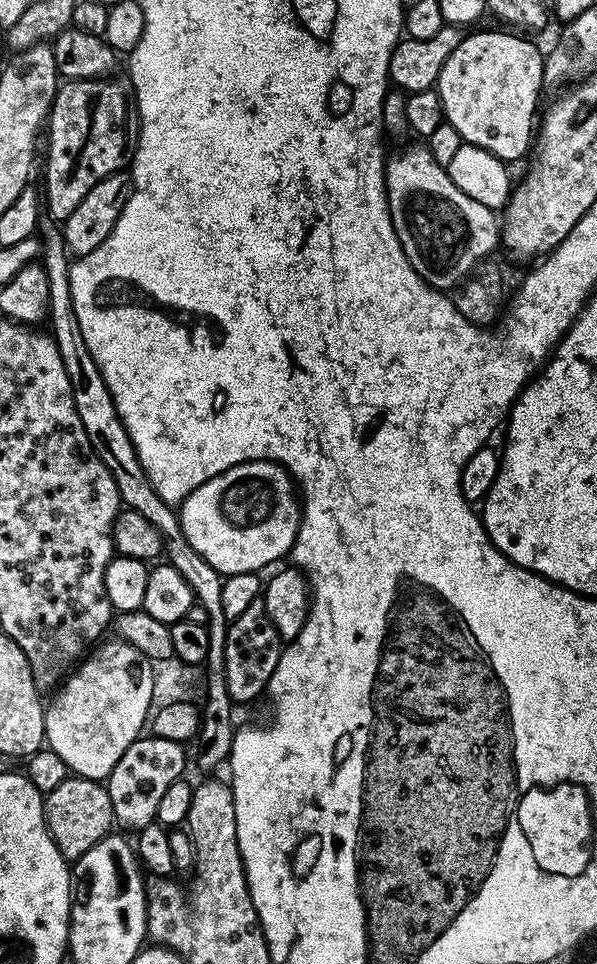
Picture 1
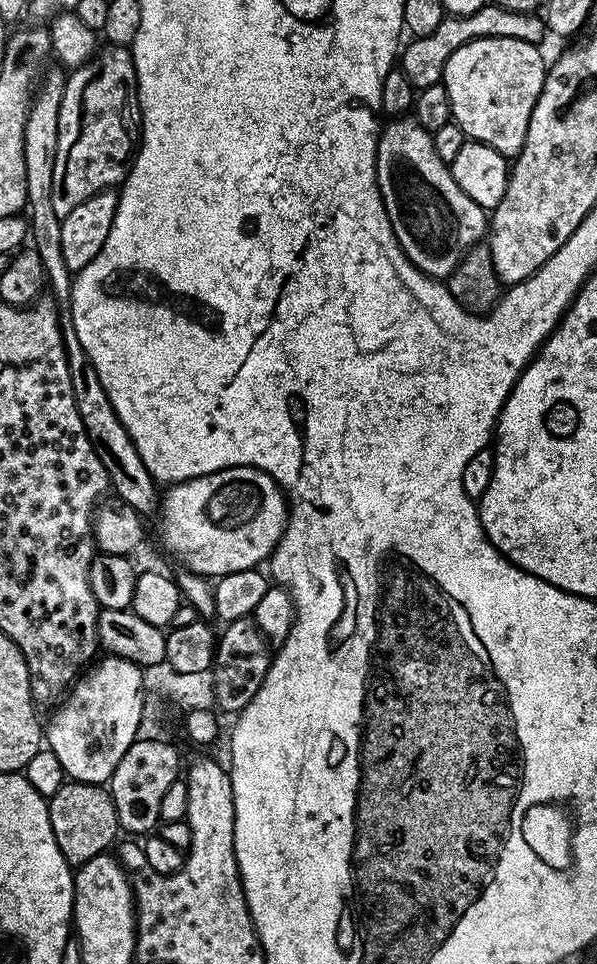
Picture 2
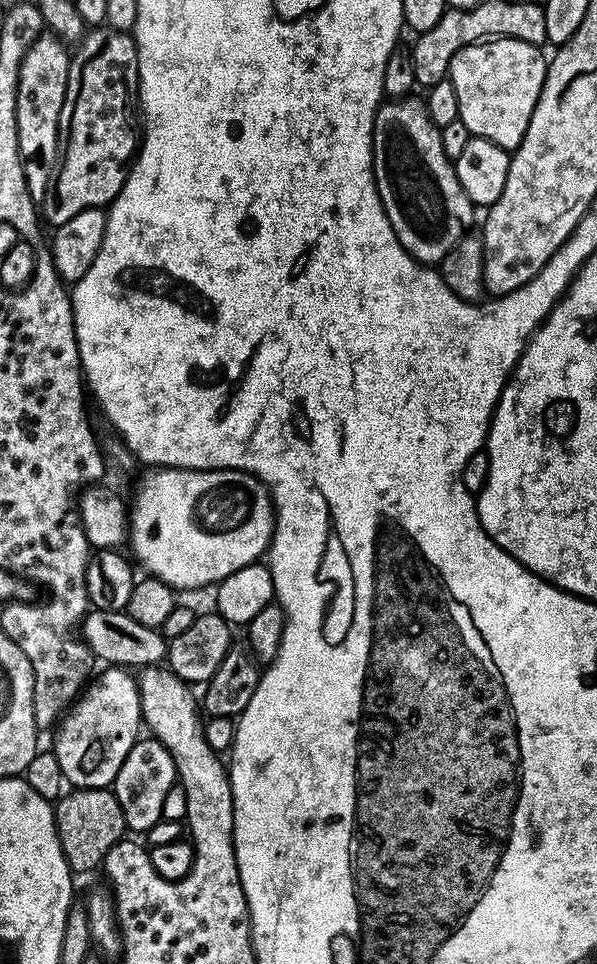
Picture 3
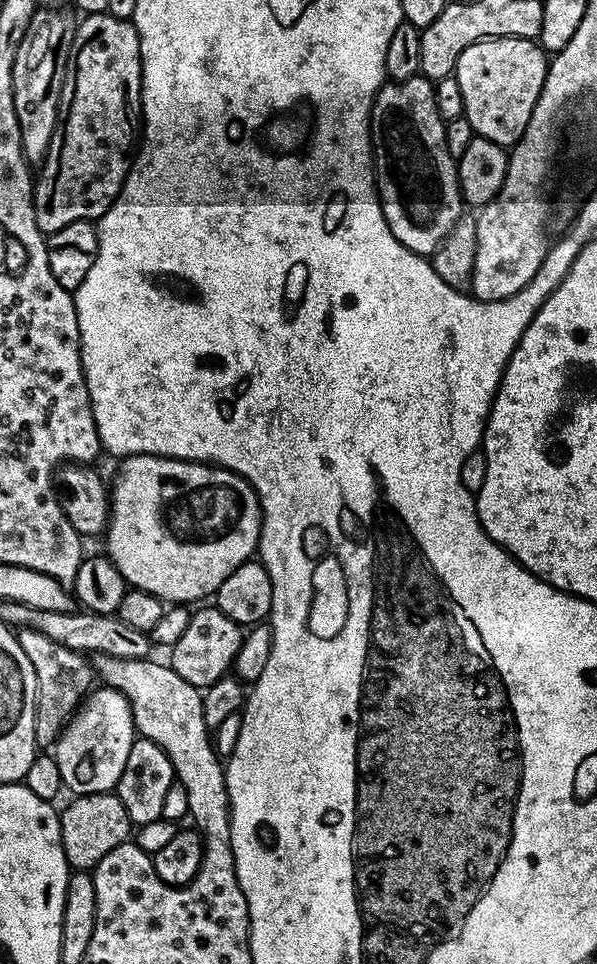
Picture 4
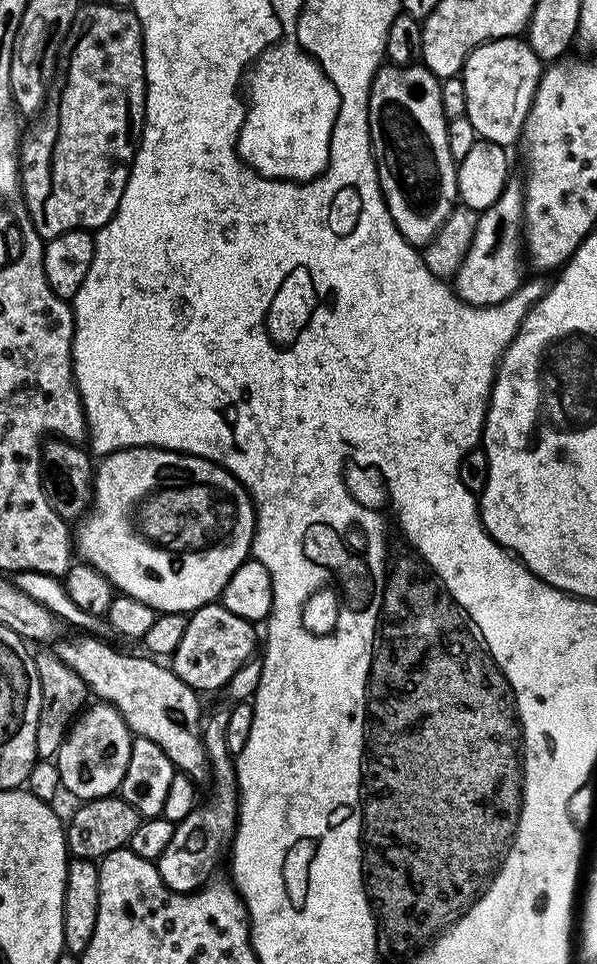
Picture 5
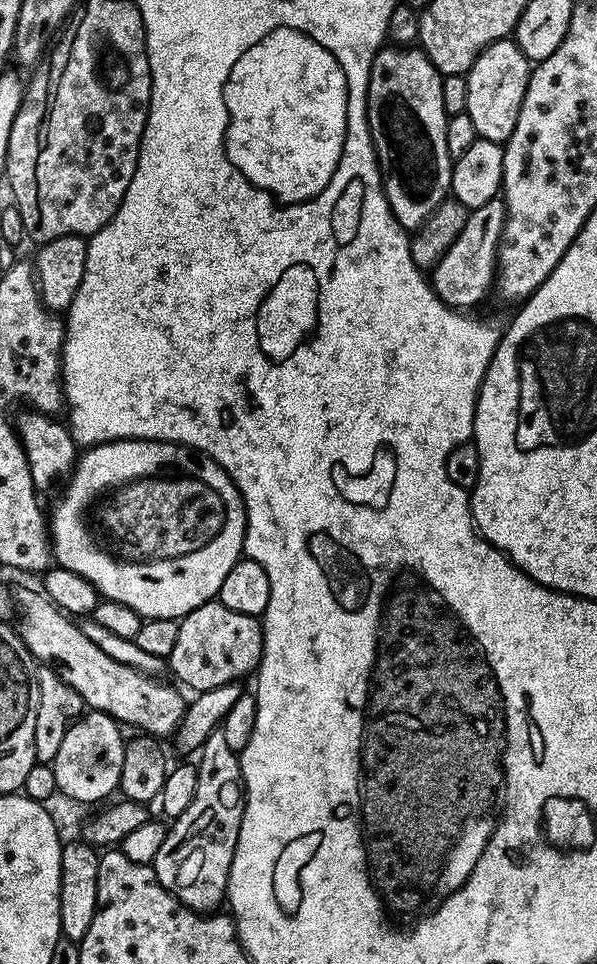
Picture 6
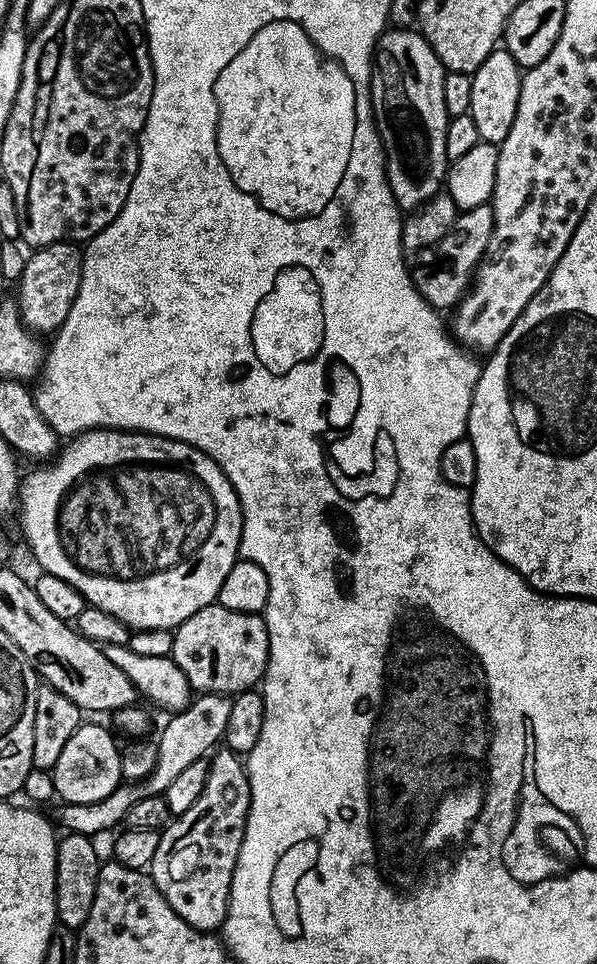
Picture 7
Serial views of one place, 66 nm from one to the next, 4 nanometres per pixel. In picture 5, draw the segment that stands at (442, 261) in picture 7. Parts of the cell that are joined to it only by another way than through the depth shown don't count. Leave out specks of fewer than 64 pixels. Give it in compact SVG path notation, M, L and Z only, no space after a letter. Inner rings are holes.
M509 182L502 190L498 202L480 213L478 230L474 230L474 242L462 258L460 269L454 277L456 297L485 308L491 304L501 304L516 293L522 283L522 225L524 222L524 189L519 183Z

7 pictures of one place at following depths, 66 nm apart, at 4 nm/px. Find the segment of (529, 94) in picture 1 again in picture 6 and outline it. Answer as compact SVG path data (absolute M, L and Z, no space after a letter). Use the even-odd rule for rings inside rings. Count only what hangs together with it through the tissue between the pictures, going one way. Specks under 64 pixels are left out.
M505 38L490 44L477 56L474 66L467 72L468 89L466 106L470 122L481 140L503 145L514 134L518 122L518 110L522 110L522 98L526 98L526 86L532 77L533 65L522 54L515 39Z

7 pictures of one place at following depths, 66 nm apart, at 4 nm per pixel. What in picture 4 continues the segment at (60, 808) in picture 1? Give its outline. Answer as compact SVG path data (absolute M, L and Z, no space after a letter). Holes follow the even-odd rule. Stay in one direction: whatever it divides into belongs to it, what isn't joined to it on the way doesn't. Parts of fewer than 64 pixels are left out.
M115 791L111 792L95 792L94 794L79 794L71 797L65 808L60 812L60 833L62 834L62 850L68 859L68 867L72 870L91 870L96 867L98 862L102 862L102 858L106 858L106 854L110 854L110 850L114 850L114 846L129 843L130 837L134 832L134 825L130 814L126 814L126 806L122 806L122 802L116 796Z

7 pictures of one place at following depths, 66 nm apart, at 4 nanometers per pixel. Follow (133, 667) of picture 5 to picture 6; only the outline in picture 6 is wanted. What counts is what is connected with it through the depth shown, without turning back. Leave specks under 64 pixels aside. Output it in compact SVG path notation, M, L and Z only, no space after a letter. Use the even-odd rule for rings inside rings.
M24 588L15 593L14 600L18 605L18 616L20 612L18 635L28 647L28 653L41 665L53 668L66 686L78 690L89 709L104 712L121 725L129 724L132 730L157 738L171 737L176 732L186 707L179 687L171 688L163 684L163 679L120 664L104 654L90 642L79 623L61 612L43 591L31 592Z

